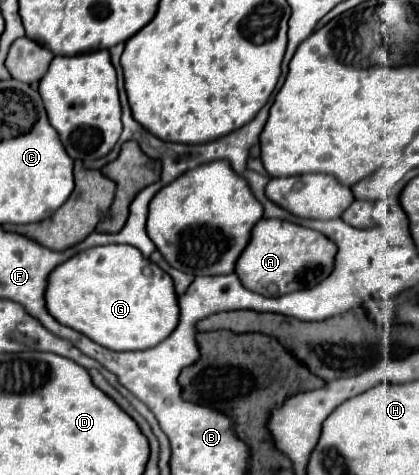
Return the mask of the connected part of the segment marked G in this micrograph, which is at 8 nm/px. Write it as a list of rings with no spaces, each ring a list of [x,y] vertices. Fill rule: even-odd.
[[[105,245],[91,247],[61,263],[49,275],[49,285],[45,291],[45,301],[49,313],[63,325],[87,335],[91,341],[111,349],[111,351],[145,351],[167,339],[167,335],[177,327],[179,305],[177,293],[173,289],[173,279],[169,273],[153,265],[135,247],[129,245]]]

